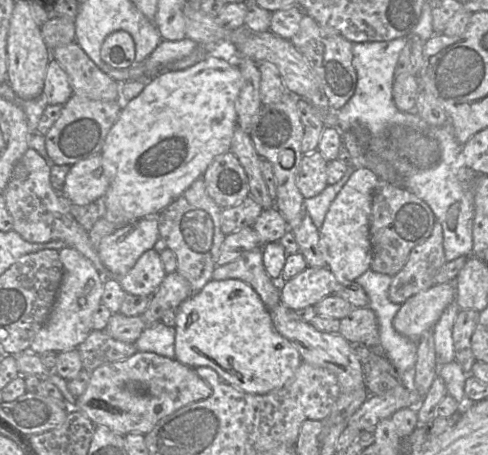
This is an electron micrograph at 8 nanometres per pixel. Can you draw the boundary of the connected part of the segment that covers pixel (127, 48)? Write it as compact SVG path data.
M115 31L108 35L100 49L101 59L117 69L128 69L135 64L135 43L125 31Z

